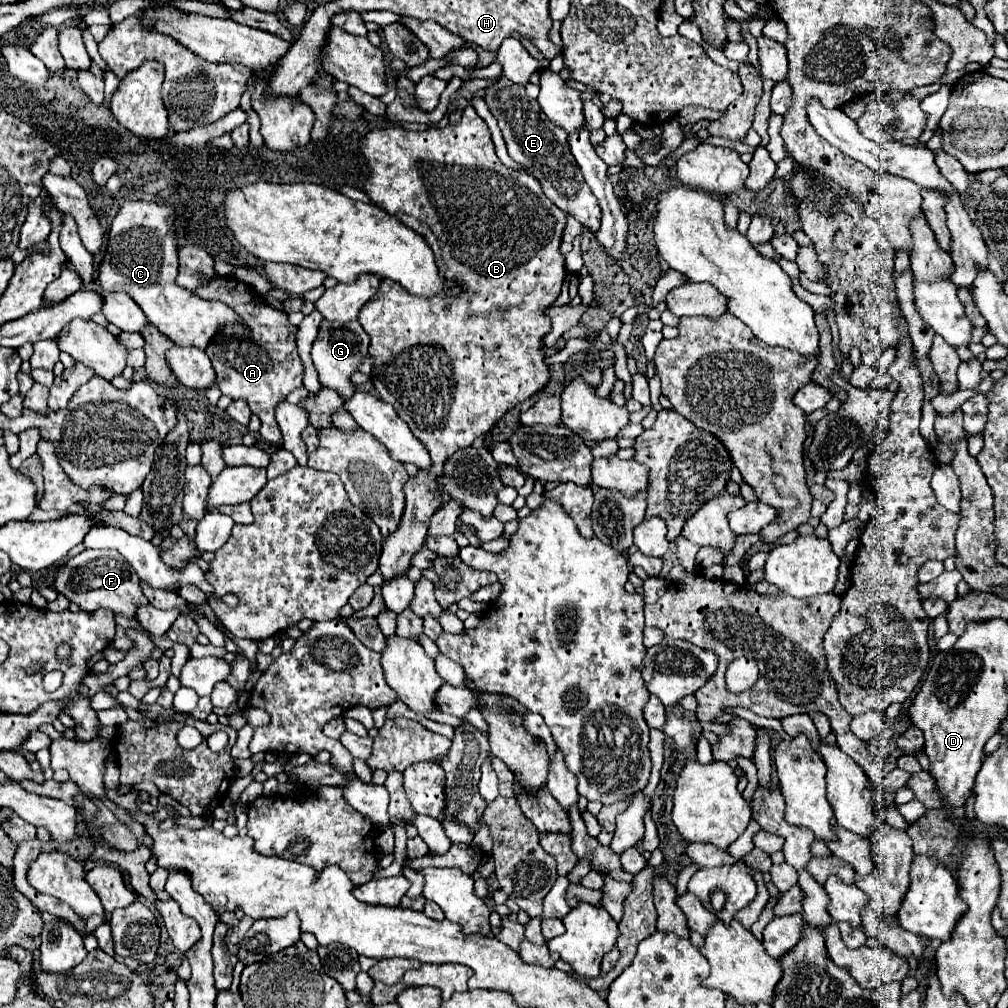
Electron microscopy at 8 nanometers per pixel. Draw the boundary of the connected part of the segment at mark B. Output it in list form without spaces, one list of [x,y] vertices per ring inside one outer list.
[[[472,105],[464,109],[458,125],[448,125],[446,129],[370,131],[362,141],[362,151],[372,169],[368,183],[364,183],[364,191],[388,213],[406,211],[418,217],[426,215],[424,223],[430,225],[442,243],[442,255],[436,261],[440,273],[458,281],[464,289],[458,299],[446,299],[444,295],[426,299],[408,295],[400,283],[384,279],[376,297],[362,307],[358,317],[360,325],[370,335],[370,355],[376,359],[372,369],[376,391],[386,403],[394,405],[396,413],[408,423],[412,433],[428,447],[434,461],[430,473],[420,471],[416,483],[406,483],[402,523],[394,535],[384,539],[380,573],[384,575],[384,581],[388,581],[406,575],[414,553],[424,545],[430,517],[442,501],[434,477],[442,473],[444,459],[454,451],[472,445],[476,437],[488,433],[508,409],[530,399],[550,379],[548,365],[542,361],[542,335],[550,329],[550,319],[544,315],[544,309],[548,309],[560,295],[566,277],[564,257],[560,253],[566,215],[544,195],[540,183],[532,175],[500,163],[490,129]]]

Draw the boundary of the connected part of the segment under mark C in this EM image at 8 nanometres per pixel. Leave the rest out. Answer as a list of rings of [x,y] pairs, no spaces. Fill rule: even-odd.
[[[126,201],[110,227],[110,241],[100,263],[100,285],[106,291],[128,293],[144,311],[148,321],[180,347],[206,349],[224,323],[238,323],[240,317],[220,301],[208,301],[176,285],[178,237],[174,227],[176,207],[170,203]]]

